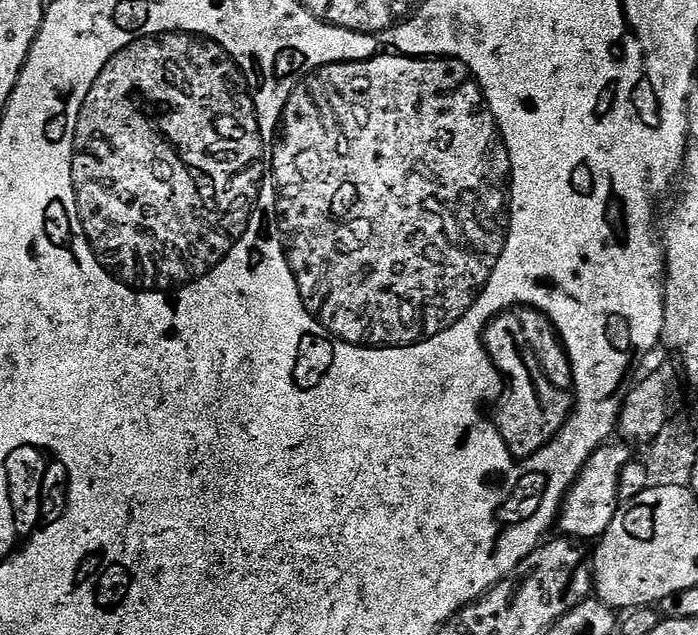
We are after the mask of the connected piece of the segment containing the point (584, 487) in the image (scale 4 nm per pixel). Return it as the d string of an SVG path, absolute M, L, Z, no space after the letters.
M609 442L587 460L586 467L572 484L560 508L558 530L560 528L561 535L574 540L583 540L582 538L598 540L603 536L619 512L621 499L618 494L618 478L621 476L623 466L626 466L633 456L633 449L627 443Z

